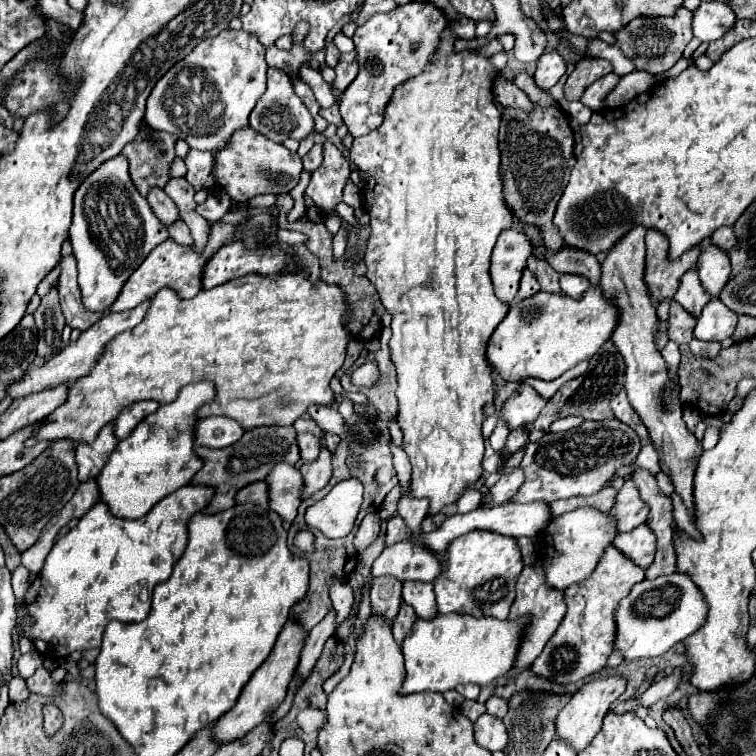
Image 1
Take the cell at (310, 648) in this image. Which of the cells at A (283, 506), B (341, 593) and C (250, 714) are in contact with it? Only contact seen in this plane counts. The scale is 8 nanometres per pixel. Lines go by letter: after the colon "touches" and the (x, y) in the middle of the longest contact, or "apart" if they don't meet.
A: apart
B: touches (334, 618)
C: touches (300, 654)

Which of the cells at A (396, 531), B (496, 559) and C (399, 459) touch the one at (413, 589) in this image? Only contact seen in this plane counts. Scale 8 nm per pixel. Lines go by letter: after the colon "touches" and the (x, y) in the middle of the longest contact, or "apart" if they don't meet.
A: apart
B: touches (435, 598)
C: apart

